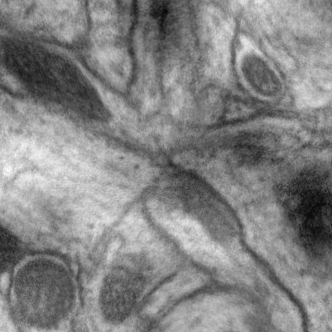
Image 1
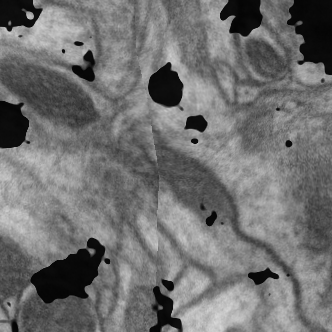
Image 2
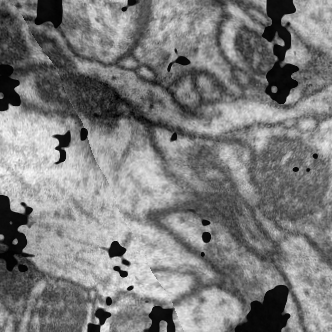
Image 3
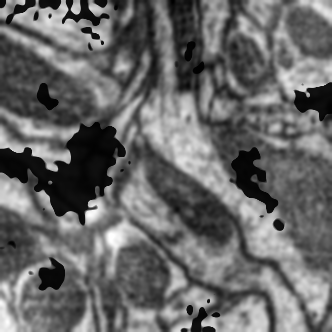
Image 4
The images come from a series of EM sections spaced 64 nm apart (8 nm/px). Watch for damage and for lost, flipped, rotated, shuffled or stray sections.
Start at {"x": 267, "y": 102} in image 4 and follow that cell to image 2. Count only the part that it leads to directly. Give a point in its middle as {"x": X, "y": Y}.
{"x": 294, "y": 86}

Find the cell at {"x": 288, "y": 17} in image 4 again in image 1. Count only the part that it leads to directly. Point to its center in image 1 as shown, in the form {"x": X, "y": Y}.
{"x": 314, "y": 85}

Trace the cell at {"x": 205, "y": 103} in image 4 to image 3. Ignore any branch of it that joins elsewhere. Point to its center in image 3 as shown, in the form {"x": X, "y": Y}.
{"x": 184, "y": 92}

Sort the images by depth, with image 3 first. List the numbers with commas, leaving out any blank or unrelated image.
3, 1, 2, 4

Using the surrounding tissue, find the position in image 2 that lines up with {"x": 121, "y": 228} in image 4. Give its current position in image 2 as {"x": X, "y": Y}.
{"x": 129, "y": 252}

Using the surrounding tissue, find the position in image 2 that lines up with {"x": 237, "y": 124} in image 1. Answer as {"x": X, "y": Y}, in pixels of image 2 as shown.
{"x": 246, "y": 108}

